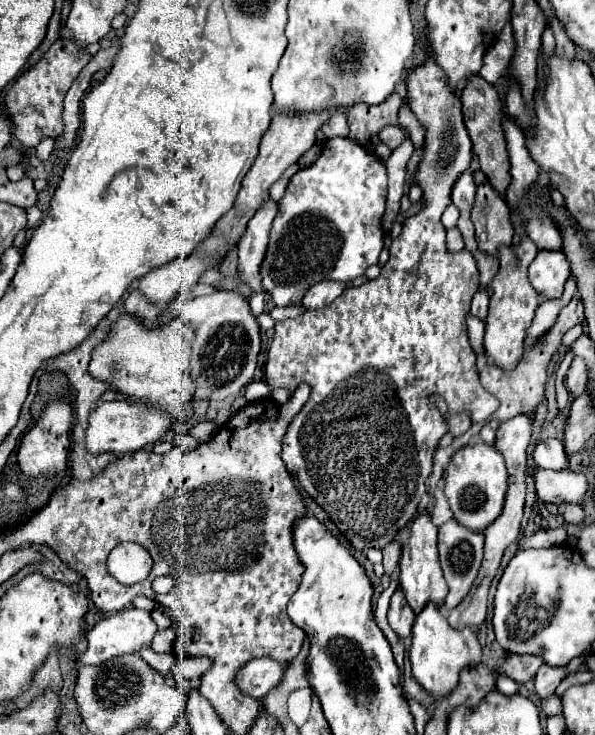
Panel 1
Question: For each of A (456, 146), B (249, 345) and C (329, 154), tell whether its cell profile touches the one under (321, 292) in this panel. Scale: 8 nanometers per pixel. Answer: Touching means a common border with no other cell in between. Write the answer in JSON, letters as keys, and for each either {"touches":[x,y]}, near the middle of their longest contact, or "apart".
{"A":{"touches":[329,303]},"B":"apart","C":{"touches":[320,282]}}

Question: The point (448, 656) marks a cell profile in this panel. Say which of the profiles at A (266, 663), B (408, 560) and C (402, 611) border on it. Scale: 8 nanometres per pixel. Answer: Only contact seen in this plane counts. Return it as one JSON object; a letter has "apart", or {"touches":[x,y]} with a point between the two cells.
{"A":"apart","B":{"touches":[427,603]},"C":{"touches":[411,630]}}

